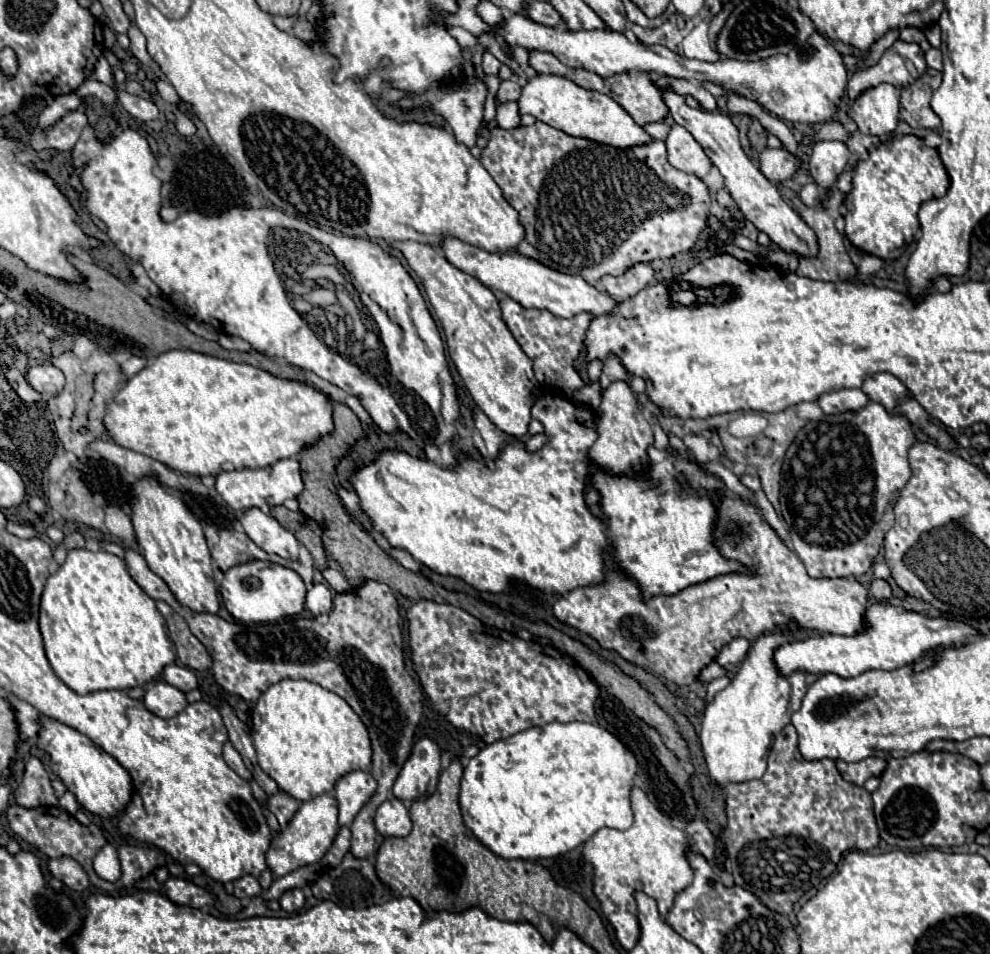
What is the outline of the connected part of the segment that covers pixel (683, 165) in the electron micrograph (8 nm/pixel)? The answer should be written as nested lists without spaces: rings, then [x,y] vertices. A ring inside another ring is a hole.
[[[673,123],[665,139],[665,147],[667,147],[667,159],[675,169],[691,173],[699,179],[703,179],[709,173],[711,167],[709,157],[703,153],[701,145],[693,139],[693,135],[685,127]]]

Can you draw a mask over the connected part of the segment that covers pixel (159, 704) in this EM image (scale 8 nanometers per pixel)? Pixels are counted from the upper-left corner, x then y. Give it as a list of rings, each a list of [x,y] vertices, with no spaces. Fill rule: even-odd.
[[[157,681],[153,687],[145,691],[143,705],[157,717],[175,717],[189,703],[183,691],[179,691],[177,687],[171,687],[165,681]]]

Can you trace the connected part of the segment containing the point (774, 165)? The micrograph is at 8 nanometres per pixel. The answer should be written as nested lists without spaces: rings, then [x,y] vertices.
[[[765,149],[759,155],[759,169],[769,181],[785,181],[797,171],[797,157],[785,149]]]

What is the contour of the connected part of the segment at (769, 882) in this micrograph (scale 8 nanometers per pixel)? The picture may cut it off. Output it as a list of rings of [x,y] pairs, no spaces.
[[[785,725],[775,737],[765,775],[747,783],[727,783],[725,793],[727,827],[721,833],[721,841],[725,845],[725,857],[735,885],[751,891],[777,913],[791,913],[793,905],[805,891],[817,887],[835,871],[837,859],[845,851],[869,851],[881,841],[871,807],[871,793],[855,783],[847,783],[839,775],[833,759],[805,761],[803,755],[799,755],[797,731],[793,725]]]

